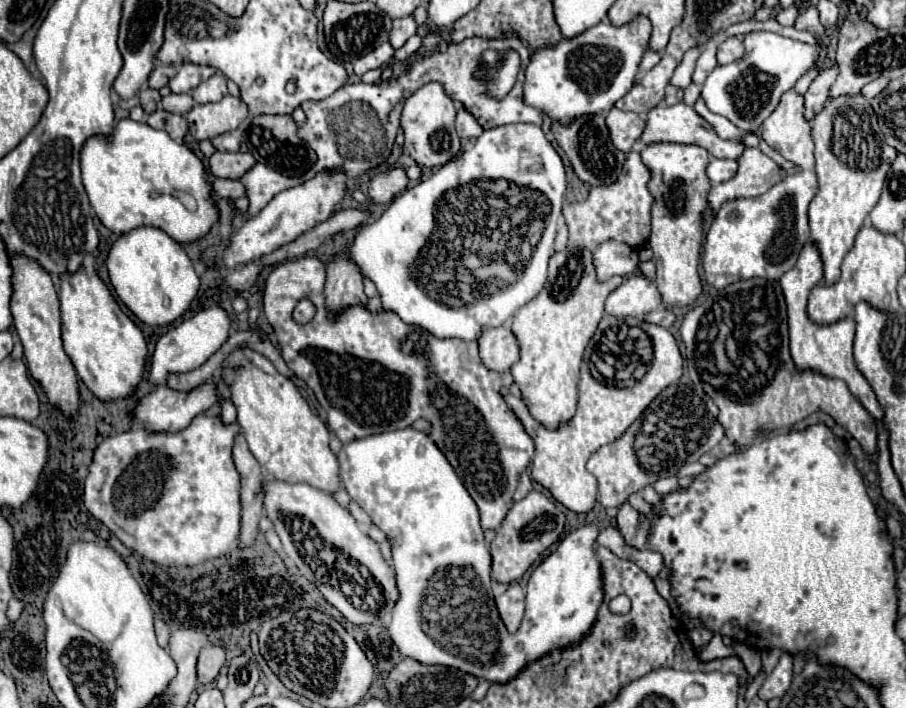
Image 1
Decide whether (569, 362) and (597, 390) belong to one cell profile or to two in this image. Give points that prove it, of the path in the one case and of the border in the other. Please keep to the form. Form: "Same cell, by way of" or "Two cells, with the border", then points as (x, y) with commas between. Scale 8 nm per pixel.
Two cells, with the border (557, 427), (561, 423), (572, 419), (576, 413), (580, 368), (585, 360)

